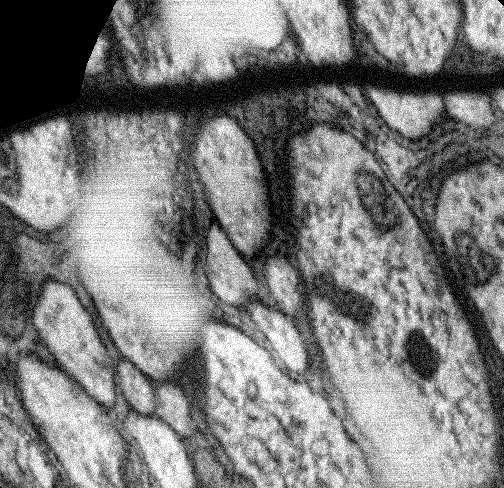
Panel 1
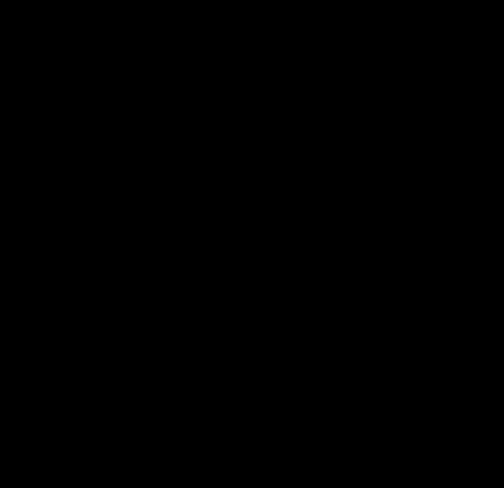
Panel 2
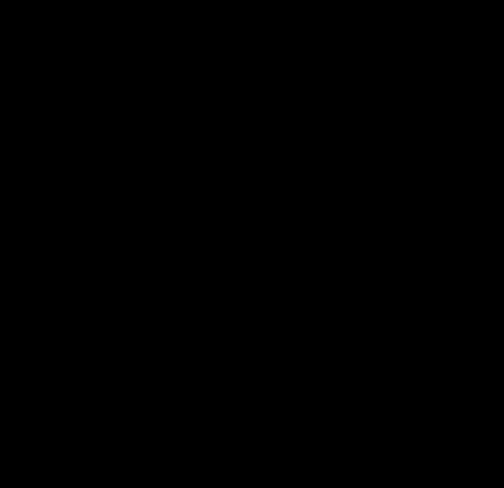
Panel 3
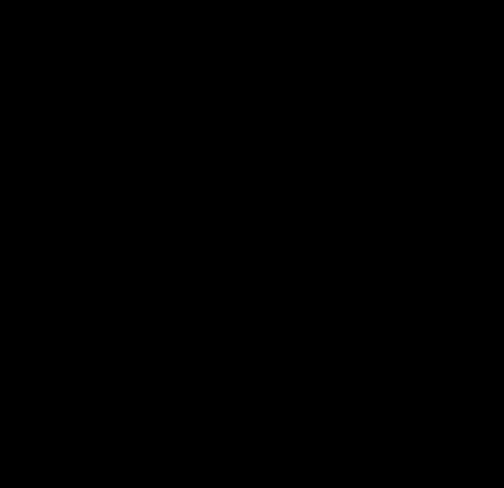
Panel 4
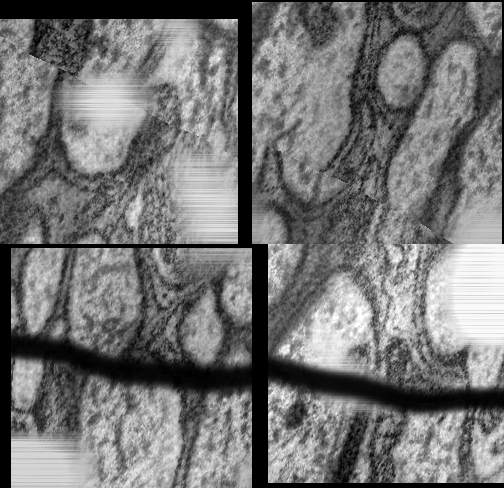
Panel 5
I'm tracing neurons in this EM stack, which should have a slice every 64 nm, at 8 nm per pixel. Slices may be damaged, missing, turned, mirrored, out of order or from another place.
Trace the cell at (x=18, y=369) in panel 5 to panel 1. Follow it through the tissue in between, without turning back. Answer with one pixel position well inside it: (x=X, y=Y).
(x=163, y=449)

